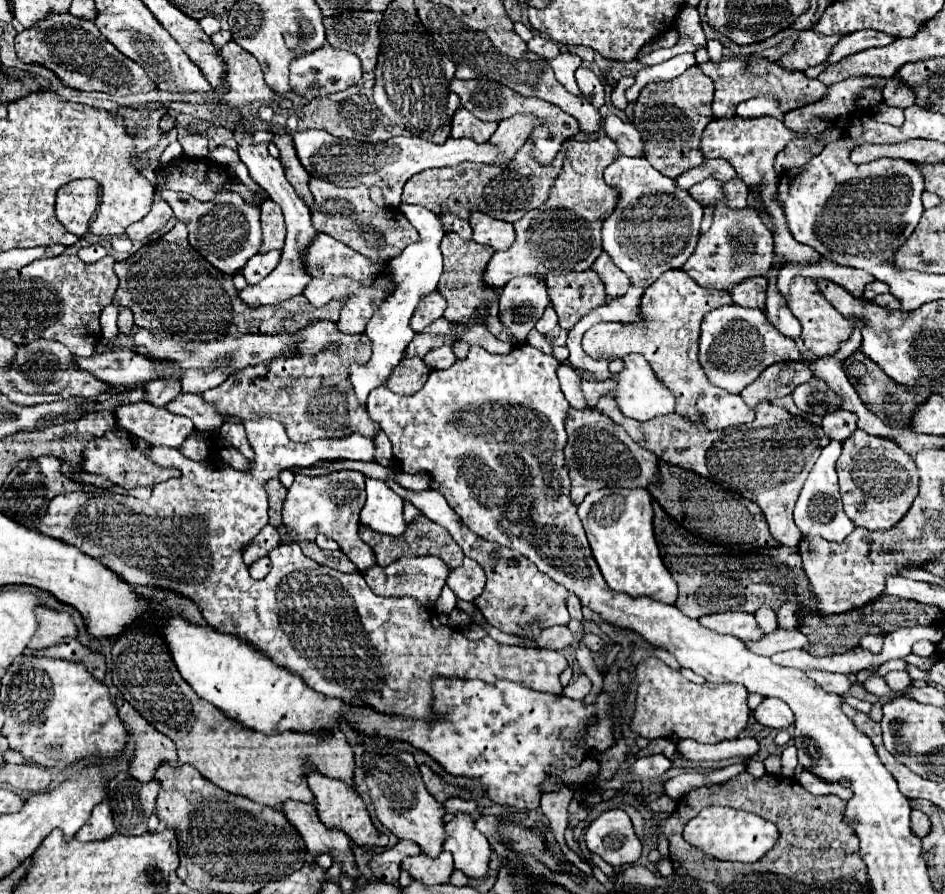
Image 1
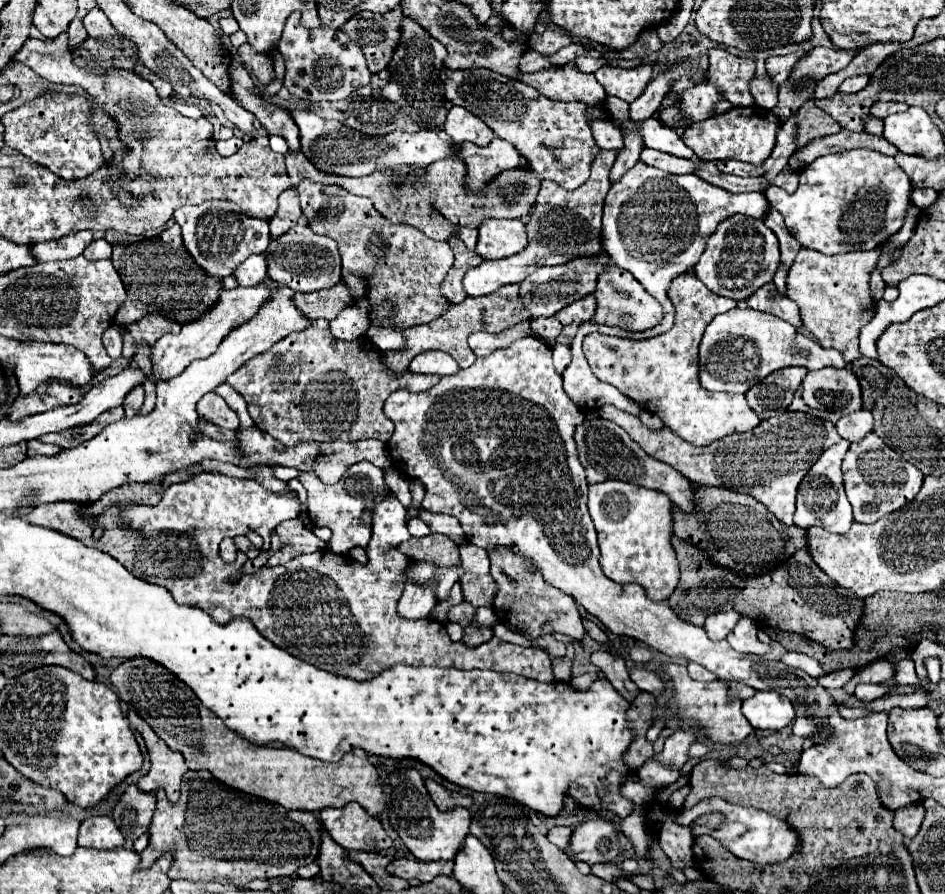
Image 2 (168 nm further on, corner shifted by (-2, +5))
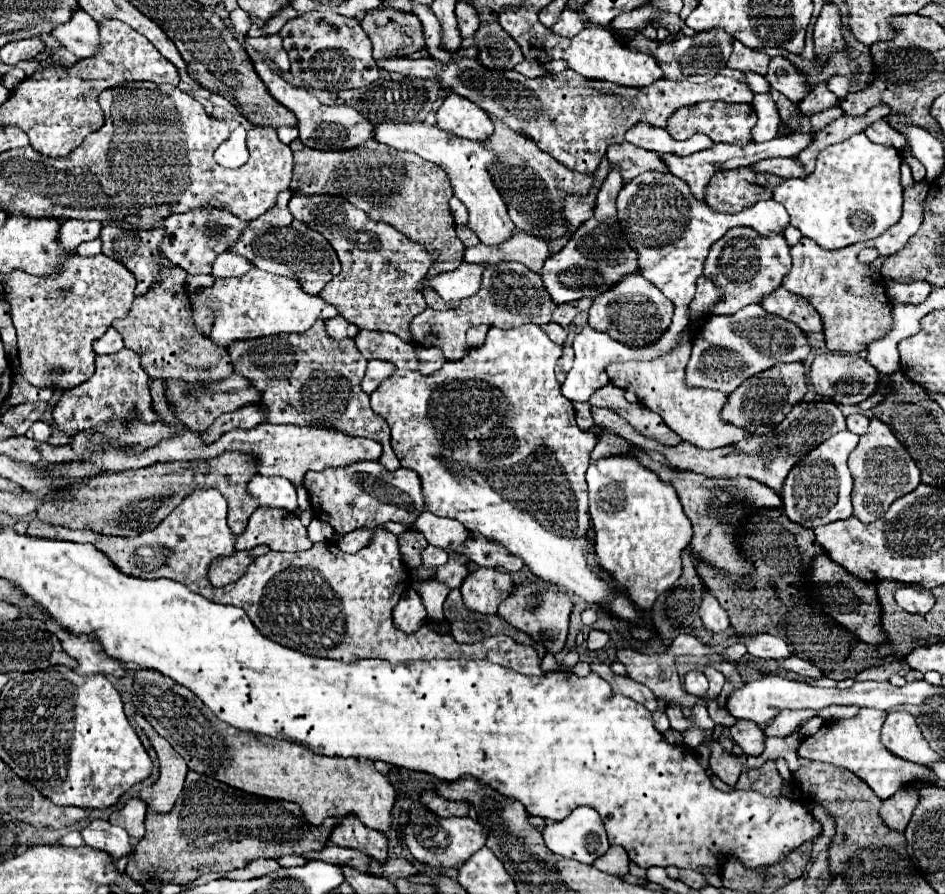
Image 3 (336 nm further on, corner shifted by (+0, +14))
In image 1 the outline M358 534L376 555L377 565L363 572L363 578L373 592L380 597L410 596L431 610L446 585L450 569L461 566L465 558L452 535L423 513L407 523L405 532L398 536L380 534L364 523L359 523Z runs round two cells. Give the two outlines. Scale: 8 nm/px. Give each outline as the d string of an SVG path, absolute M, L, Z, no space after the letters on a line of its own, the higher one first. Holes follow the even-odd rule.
M423 513L415 516L414 520L407 523L405 532L398 536L390 536L387 534L380 534L372 530L372 528L365 526L364 523L359 523L358 534L360 539L366 542L366 545L372 548L374 555L376 555L377 565L388 566L395 560L402 557L418 557L418 556L437 556L451 568L461 566L464 561L465 554L458 543L452 538L452 535L443 528L429 520Z
M437 556L402 557L388 566L374 565L363 572L363 578L373 592L380 597L410 596L425 608L433 609L434 603L446 585L450 567Z

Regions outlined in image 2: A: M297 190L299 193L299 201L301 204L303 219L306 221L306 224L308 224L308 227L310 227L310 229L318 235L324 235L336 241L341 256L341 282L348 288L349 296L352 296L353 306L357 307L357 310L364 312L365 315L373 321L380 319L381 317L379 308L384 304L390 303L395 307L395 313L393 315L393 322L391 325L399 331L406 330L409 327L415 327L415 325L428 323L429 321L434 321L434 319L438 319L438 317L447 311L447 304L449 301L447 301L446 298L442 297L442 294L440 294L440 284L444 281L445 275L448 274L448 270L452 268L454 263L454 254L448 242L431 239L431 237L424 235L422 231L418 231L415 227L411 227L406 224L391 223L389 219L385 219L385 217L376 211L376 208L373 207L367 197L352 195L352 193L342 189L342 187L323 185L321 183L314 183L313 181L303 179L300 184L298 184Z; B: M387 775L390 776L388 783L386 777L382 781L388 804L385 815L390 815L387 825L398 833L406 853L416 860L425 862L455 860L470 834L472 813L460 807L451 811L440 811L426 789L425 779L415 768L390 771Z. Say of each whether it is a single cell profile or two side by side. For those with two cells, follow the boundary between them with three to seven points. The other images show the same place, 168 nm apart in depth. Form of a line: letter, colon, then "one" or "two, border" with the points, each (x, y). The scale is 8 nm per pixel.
A: one
B: one

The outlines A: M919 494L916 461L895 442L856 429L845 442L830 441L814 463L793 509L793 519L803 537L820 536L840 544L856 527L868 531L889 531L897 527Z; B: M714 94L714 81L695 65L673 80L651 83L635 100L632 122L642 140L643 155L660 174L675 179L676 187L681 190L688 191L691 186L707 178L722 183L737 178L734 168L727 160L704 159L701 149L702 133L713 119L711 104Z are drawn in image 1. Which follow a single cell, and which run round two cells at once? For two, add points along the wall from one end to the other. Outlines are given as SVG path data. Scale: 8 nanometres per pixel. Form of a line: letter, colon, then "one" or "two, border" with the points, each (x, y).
A: two, border (842, 443), (840, 453), (834, 465), (838, 479), (838, 491), (845, 515), (857, 526)
B: two, border (704, 161), (690, 167), (675, 179)

